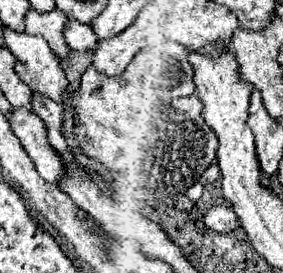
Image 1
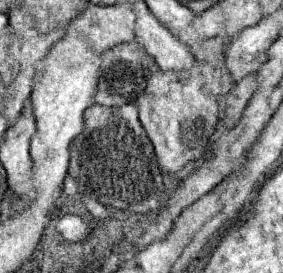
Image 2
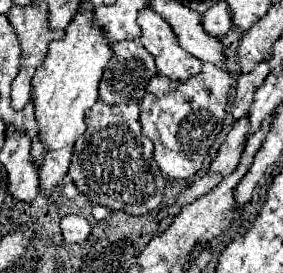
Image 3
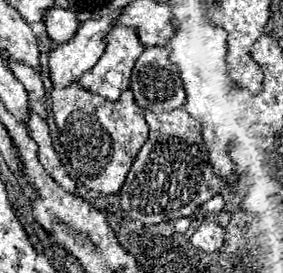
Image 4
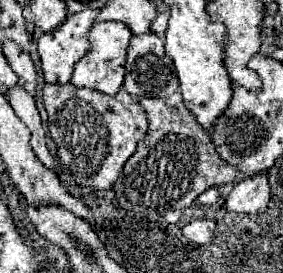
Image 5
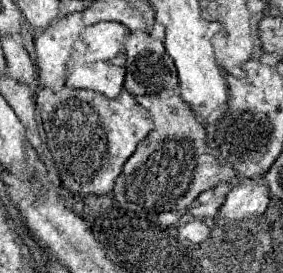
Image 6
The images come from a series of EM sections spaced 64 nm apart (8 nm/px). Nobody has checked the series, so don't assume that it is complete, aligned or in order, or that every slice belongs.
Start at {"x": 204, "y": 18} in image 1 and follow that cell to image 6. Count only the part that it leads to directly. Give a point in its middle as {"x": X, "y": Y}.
{"x": 112, "y": 8}

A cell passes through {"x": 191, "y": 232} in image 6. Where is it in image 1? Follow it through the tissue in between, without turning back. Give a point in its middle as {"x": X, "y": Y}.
{"x": 220, "y": 219}

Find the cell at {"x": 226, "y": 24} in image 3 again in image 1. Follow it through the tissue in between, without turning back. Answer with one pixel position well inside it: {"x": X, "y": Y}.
{"x": 80, "y": 38}

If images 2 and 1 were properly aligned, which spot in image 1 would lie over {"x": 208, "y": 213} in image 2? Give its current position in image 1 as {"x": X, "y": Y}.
{"x": 72, "y": 222}

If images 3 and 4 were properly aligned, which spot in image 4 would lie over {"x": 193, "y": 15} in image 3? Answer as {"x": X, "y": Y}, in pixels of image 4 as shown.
{"x": 92, "y": 24}

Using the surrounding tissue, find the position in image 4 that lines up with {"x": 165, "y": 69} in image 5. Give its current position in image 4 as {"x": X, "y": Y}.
{"x": 169, "y": 78}

